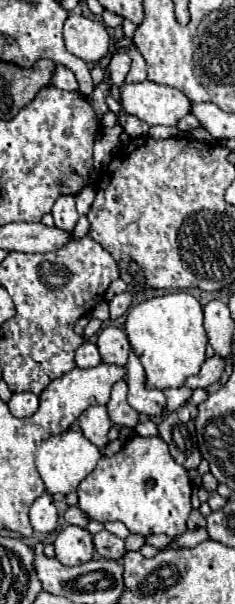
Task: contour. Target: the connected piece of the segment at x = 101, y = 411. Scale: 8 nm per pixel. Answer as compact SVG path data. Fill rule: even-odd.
M90 406L88 410L84 410L80 414L80 430L82 434L92 442L96 444L98 448L106 446L108 444L108 430L114 426L112 420L108 418L108 410L106 406Z

